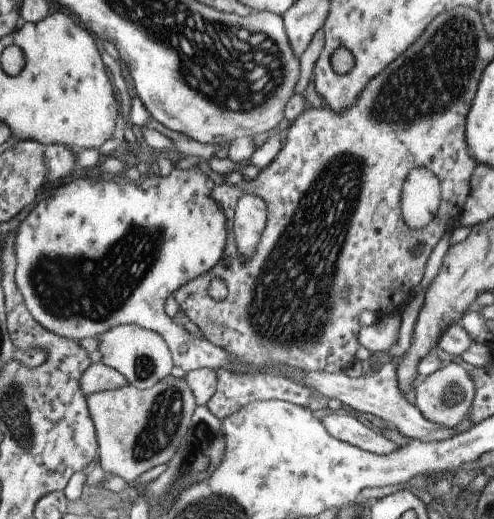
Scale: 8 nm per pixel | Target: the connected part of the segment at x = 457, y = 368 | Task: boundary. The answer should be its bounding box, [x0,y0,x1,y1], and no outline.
[415,362,474,429]

